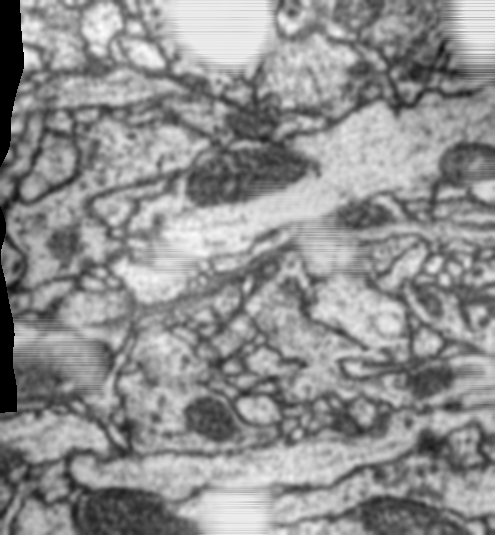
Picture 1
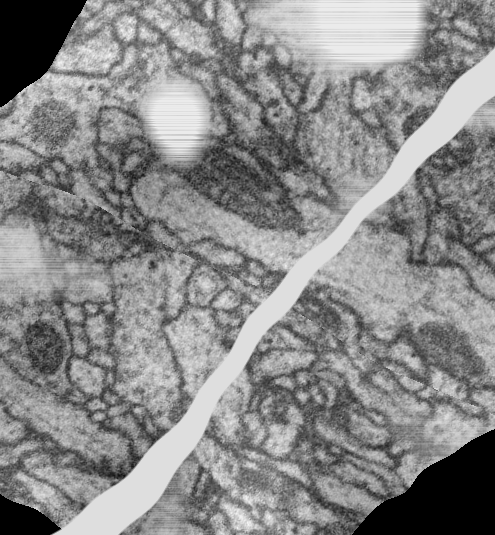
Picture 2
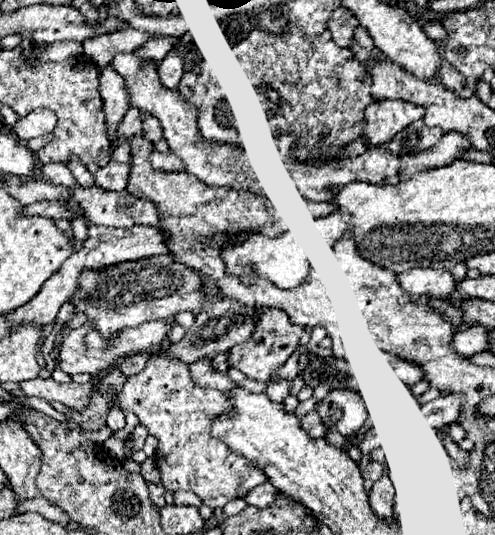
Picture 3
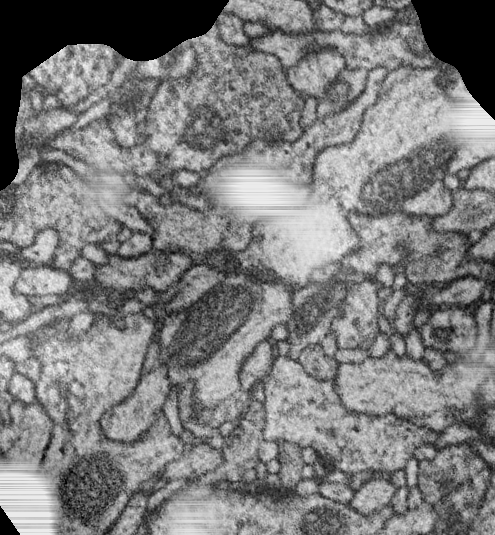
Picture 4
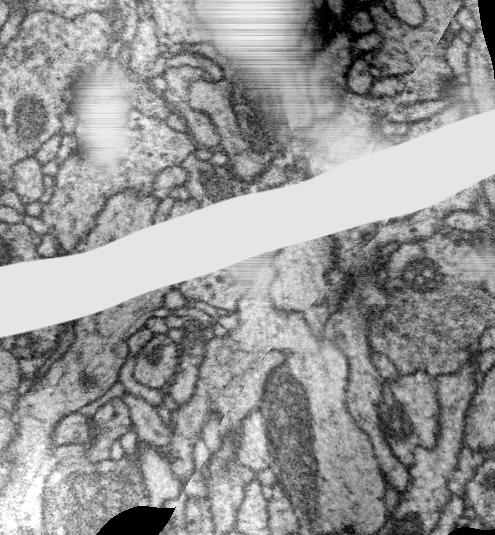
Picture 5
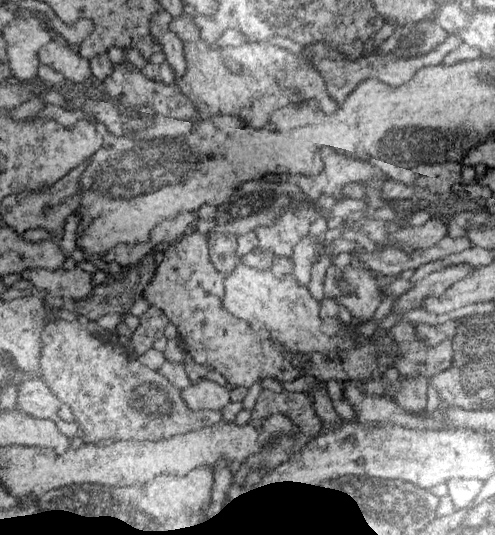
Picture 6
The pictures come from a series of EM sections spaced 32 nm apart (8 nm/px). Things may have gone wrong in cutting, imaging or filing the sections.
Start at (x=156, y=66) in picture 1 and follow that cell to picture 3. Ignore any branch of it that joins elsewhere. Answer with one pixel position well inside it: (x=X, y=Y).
(x=9, y=158)

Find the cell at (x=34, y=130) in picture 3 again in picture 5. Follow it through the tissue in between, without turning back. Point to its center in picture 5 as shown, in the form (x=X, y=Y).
(x=408, y=11)

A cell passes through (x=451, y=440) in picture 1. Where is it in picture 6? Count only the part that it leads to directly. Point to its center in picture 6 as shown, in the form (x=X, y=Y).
(x=412, y=395)

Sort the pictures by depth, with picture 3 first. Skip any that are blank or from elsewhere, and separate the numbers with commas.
3, 5, 4, 6, 2, 1

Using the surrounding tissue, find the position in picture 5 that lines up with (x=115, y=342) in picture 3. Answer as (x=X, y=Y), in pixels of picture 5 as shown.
(x=199, y=108)

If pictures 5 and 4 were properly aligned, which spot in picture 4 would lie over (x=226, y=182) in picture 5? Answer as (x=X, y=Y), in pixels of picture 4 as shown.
(x=296, y=313)

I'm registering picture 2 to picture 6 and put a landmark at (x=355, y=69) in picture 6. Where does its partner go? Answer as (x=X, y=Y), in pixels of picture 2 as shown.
(x=459, y=252)

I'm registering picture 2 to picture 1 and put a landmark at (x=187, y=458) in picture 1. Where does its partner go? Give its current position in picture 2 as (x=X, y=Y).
(x=1, y=365)

